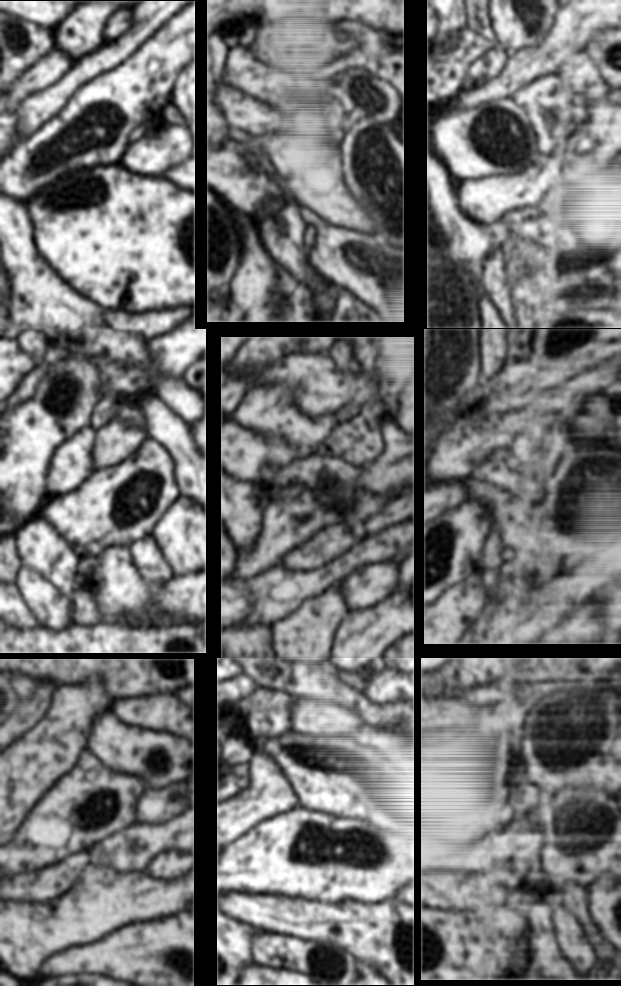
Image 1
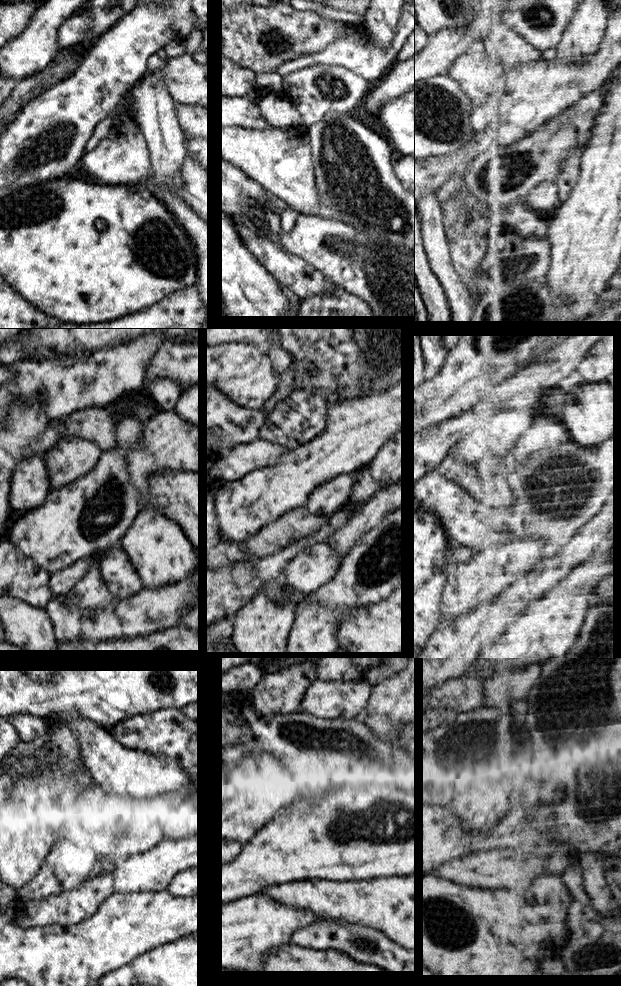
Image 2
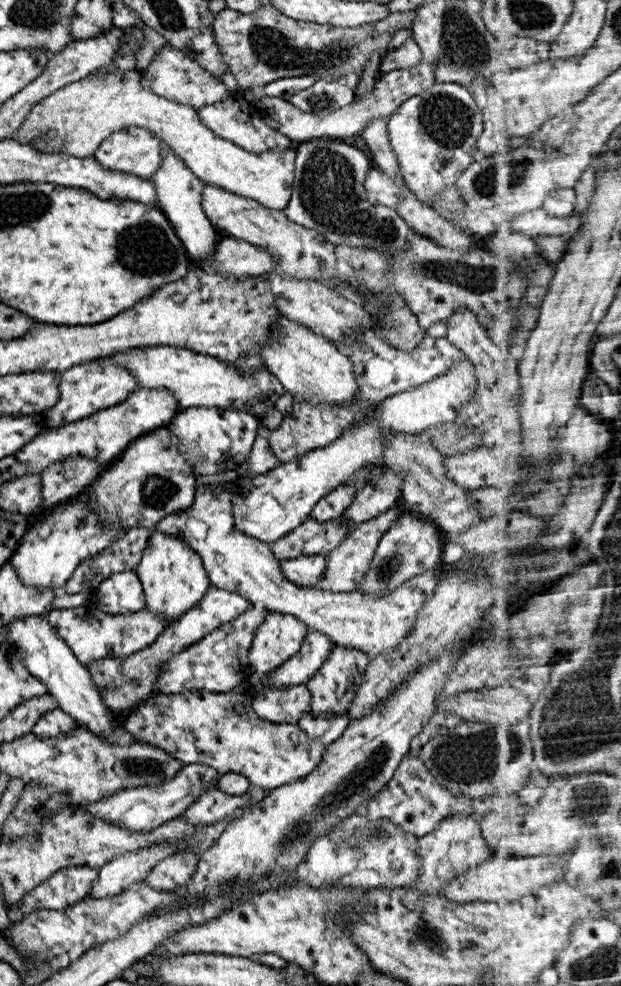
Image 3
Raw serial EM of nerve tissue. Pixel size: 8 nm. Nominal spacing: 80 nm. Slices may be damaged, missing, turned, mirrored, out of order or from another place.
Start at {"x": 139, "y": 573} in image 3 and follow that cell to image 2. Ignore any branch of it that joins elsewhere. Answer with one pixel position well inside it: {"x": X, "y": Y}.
{"x": 159, "y": 550}

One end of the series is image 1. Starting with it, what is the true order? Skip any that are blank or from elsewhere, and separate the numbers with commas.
1, 2, 3

